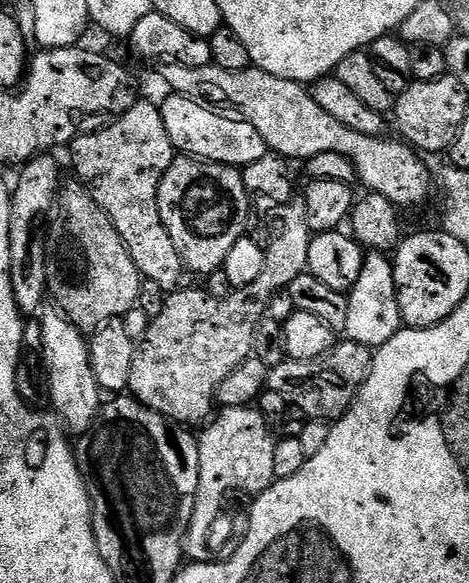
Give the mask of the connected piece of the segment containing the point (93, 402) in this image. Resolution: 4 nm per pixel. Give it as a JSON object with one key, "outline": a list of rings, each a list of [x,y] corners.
{"outline":[[[54,305],[43,306],[40,322],[43,331],[42,358],[44,371],[48,376],[53,410],[71,432],[87,431],[104,406],[104,392],[96,381],[96,373],[92,373],[87,336],[73,327]]]}

